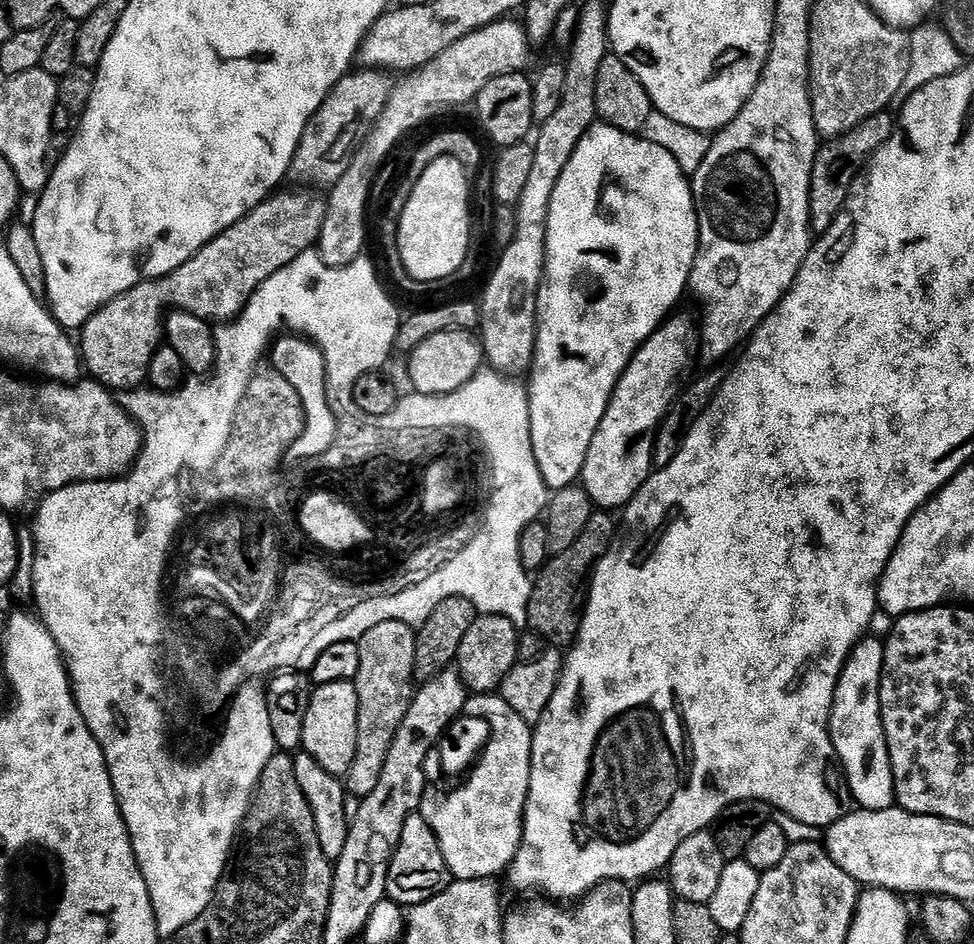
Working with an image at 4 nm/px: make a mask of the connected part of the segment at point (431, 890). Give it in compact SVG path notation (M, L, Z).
M419 811L409 812L404 819L400 841L394 845L392 855L388 861L388 873L384 875L382 887L385 888L387 899L401 906L421 904L437 896L450 882L450 873L446 866L446 858L442 858L442 846L438 846L438 838L434 834L432 825L427 815L420 816Z

